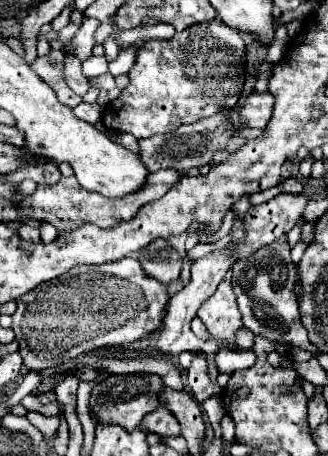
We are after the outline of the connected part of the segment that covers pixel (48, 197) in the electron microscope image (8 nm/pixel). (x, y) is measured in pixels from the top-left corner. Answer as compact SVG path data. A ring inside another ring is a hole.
M162 169L158 173L150 173L150 183L146 183L146 191L138 191L138 195L126 195L126 199L106 199L94 191L84 189L76 181L76 177L62 177L54 185L38 185L38 189L32 195L16 206L16 211L18 217L23 219L44 219L52 223L58 231L72 231L84 223L94 223L100 229L110 229L122 221L130 221L146 201L154 201L166 195L166 191L170 191L178 179L180 173L176 169Z

